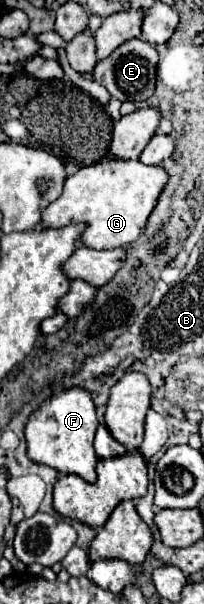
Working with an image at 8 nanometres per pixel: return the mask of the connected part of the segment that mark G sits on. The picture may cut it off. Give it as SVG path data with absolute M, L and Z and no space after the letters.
M103 159L95 165L81 167L75 175L65 179L63 193L41 215L41 229L59 229L67 225L85 225L79 243L89 249L125 247L143 233L145 221L157 203L161 189L169 175L161 167L143 165L135 161Z

